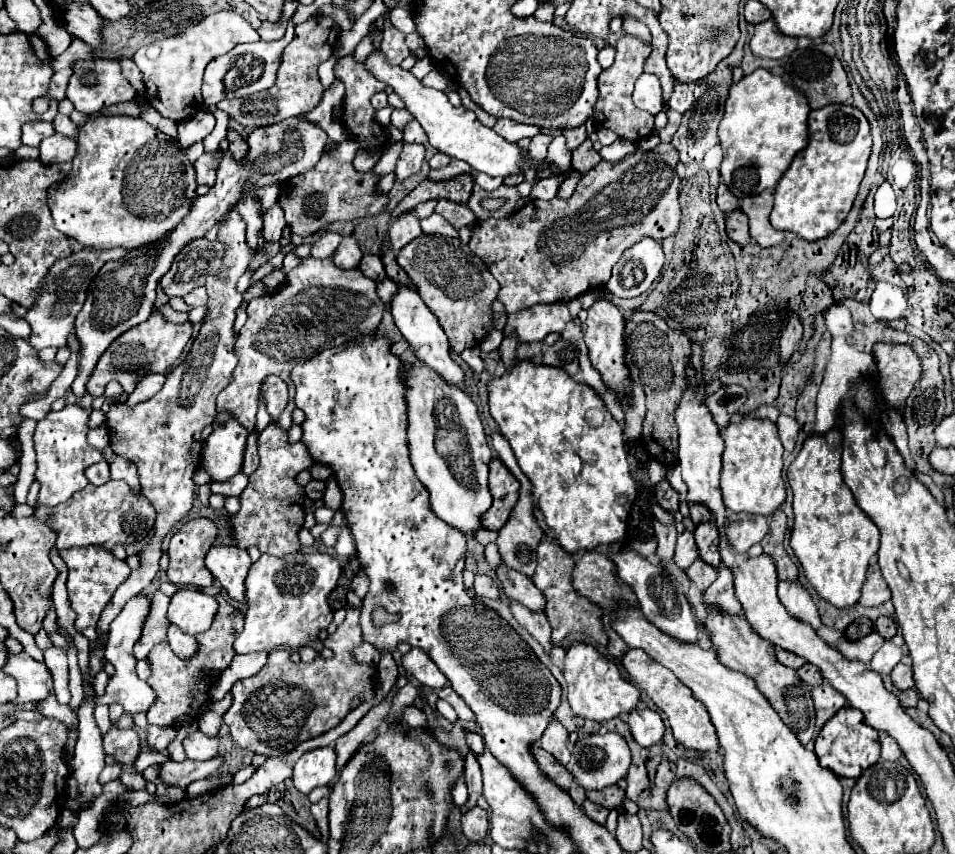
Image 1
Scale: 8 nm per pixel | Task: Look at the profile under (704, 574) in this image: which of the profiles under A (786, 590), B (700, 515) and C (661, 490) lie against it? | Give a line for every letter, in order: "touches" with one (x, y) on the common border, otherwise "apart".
A: apart
B: apart
C: apart

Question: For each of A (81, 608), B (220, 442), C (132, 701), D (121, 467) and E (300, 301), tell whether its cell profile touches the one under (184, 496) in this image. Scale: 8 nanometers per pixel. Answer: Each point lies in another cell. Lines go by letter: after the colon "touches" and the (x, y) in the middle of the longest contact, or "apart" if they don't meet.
A: touches (111, 598)
B: touches (201, 453)
C: touches (116, 617)
D: touches (135, 465)
E: touches (233, 374)

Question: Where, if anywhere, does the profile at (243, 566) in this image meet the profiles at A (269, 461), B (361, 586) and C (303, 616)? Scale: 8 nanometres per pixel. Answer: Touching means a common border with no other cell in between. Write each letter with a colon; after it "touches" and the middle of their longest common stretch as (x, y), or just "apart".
A: touches (239, 546)
B: apart
C: touches (245, 584)

